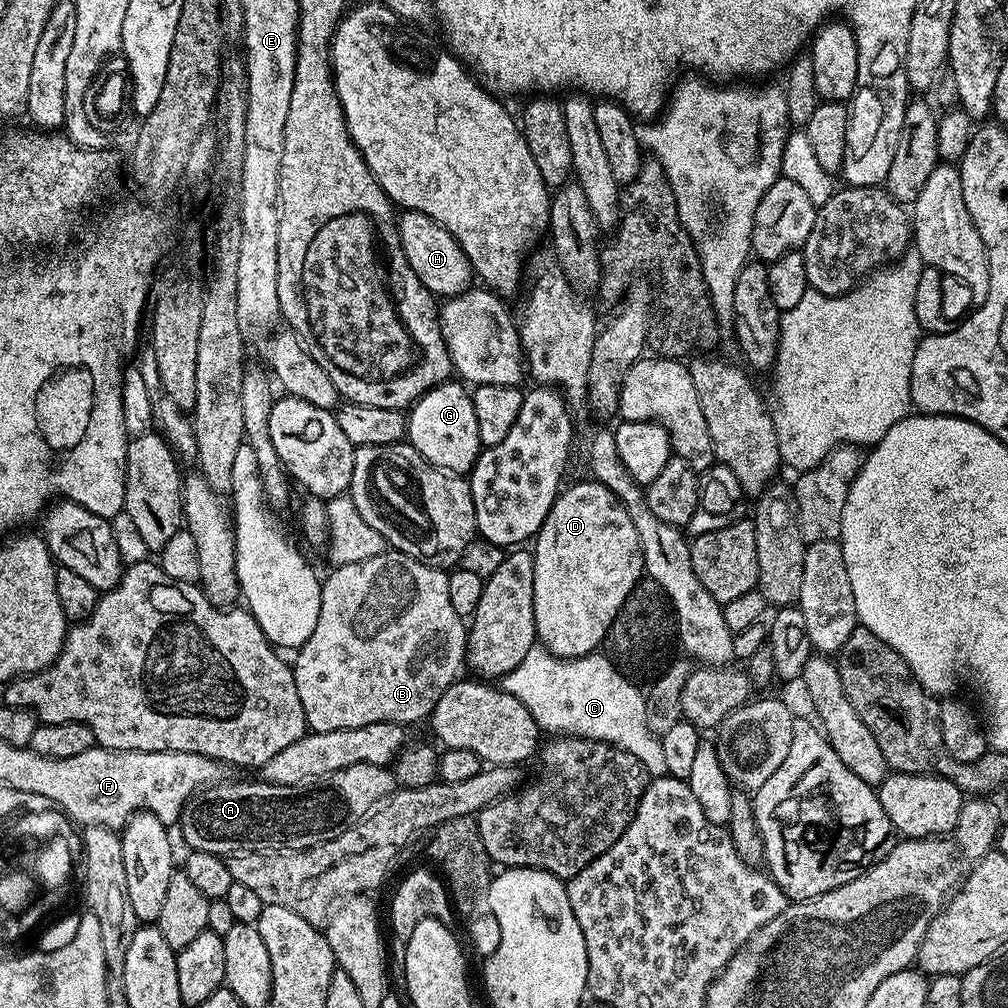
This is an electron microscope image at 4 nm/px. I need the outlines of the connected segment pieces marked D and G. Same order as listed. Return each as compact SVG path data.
M585 478L581 484L572 484L568 489L566 488L557 495L552 509L546 514L545 521L542 522L540 531L534 537L534 544L536 544L536 548L534 547L536 557L534 562L534 622L536 623L536 638L542 647L556 656L565 656L569 660L575 656L588 656L601 647L599 644L603 640L605 643L606 637L612 631L612 625L617 623L618 617L621 615L628 595L637 588L645 571L642 550L638 542L638 530L634 530L634 522L630 522L630 514L626 514L623 504L620 503L617 496L605 484L600 484L591 478Z
M452 383L439 384L412 405L406 416L408 422L406 440L435 468L443 468L445 472L468 474L482 451L478 438L478 418L474 418L471 391L463 383Z

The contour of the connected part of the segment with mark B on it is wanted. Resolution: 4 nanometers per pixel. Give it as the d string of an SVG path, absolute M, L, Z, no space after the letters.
M386 550L366 562L341 564L331 569L328 580L323 581L320 589L320 609L318 610L318 626L314 626L314 634L295 653L294 682L298 686L298 698L302 698L304 723L311 731L329 732L330 730L346 730L358 726L370 726L374 722L388 722L390 724L403 724L411 726L419 720L427 721L432 715L438 698L451 684L455 684L461 675L460 667L466 664L468 651L468 628L465 617L454 610L450 602L450 586L448 585L448 572L443 568L431 568L428 564L418 562L406 554L395 550Z

